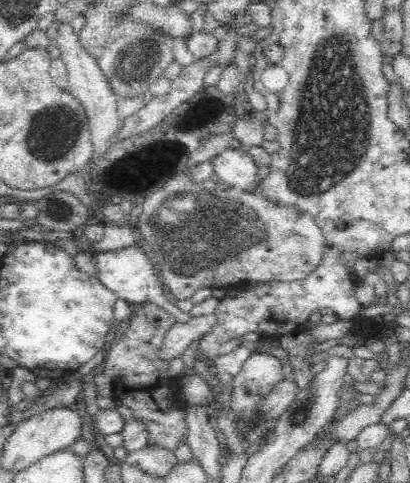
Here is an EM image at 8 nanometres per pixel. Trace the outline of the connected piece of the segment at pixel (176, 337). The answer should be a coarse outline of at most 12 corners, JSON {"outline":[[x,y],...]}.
{"outline":[[215,313],[177,321],[161,346],[161,359],[182,358],[194,340],[216,325]]}

